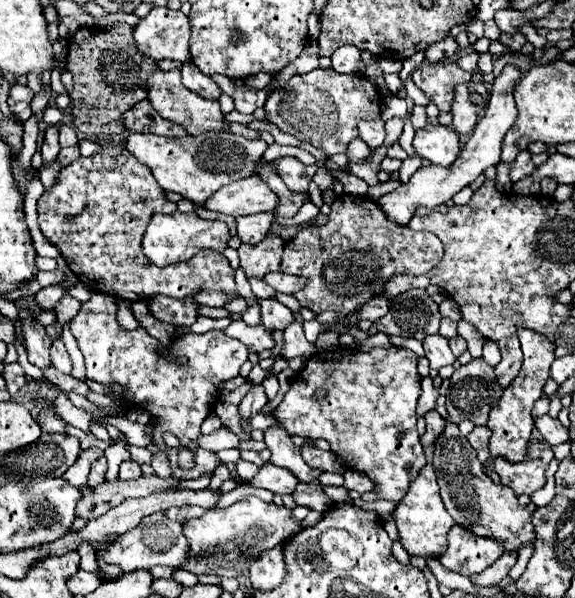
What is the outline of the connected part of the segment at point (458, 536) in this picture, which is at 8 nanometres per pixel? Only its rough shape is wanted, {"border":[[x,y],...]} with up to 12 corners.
{"border":[[460,525],[448,533],[442,565],[476,575],[504,553],[504,543]]}

